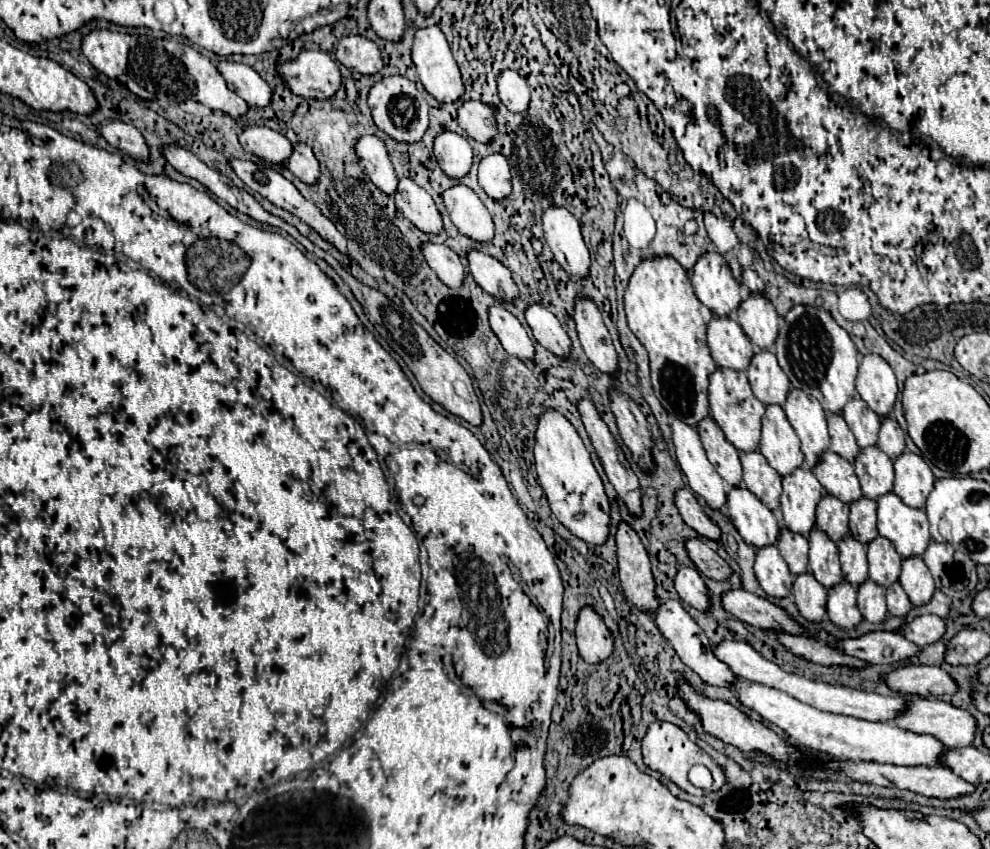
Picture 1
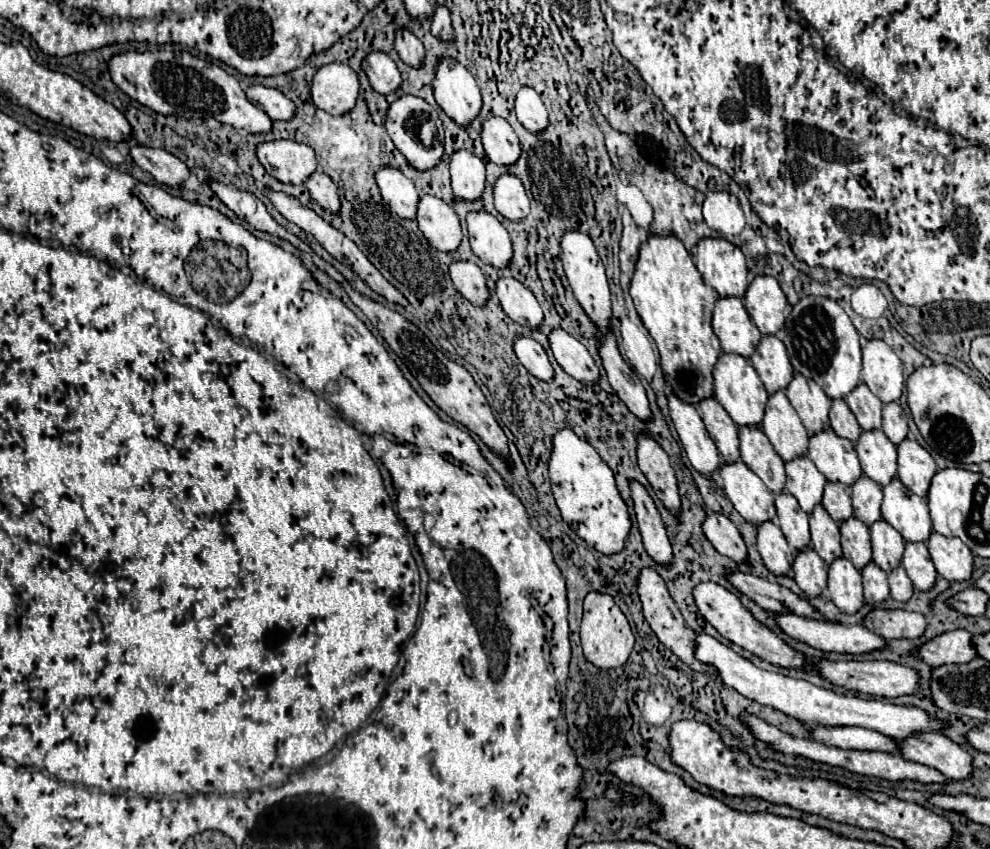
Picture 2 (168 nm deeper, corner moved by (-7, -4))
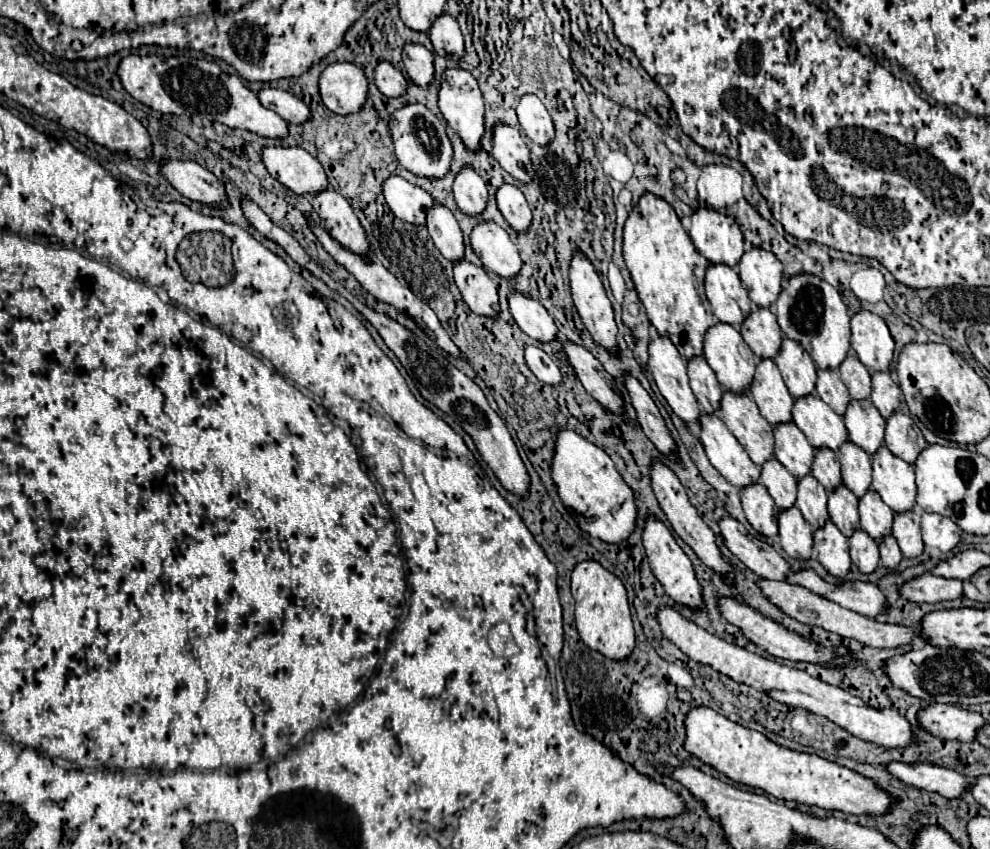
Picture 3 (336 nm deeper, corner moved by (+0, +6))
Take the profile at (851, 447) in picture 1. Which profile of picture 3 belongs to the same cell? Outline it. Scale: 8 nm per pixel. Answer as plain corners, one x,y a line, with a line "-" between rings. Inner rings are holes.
832,368
818,370
816,392
838,416
844,414
844,410
850,402
850,394
848,394
848,388
844,386
838,370
832,370

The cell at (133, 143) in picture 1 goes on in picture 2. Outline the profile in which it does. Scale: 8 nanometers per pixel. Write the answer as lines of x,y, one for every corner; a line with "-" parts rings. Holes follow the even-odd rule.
133,146
131,148
131,158
139,168
143,168
157,182
167,184
167,186
179,186
189,176
187,166
163,148

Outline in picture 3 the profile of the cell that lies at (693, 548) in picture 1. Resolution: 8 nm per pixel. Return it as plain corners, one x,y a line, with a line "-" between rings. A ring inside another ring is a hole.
760,580
758,582
762,592
782,610
786,612
788,616
804,622
804,624
810,624
810,626
820,626
824,630
830,630
830,632
836,632
844,638
854,638
866,646
878,646
878,648
898,648
898,646
904,646
904,644
912,644
918,640
920,636
920,630
904,630
904,626
894,626
894,624
882,624
874,618
866,618
866,616
860,616
858,612
852,612
852,610
846,610
834,602
828,602
826,598
820,598
816,594
812,594
810,590
804,590
802,586
792,586
792,584
786,584
786,582
768,582
768,580

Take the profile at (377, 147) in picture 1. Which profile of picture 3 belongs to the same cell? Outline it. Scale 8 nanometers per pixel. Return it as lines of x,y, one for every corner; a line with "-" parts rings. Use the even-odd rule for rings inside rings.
392,176
384,182
384,198
396,218
416,226
426,226
426,210
434,206
434,198
426,190
400,176

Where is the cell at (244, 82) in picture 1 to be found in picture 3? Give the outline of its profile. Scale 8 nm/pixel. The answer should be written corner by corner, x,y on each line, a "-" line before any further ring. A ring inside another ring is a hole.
266,88
258,92
258,98
264,106
268,106
270,110
274,110
278,116
282,116
288,124
304,124
312,118
308,106
304,102
300,102
294,94
284,92
284,90
274,90
274,88

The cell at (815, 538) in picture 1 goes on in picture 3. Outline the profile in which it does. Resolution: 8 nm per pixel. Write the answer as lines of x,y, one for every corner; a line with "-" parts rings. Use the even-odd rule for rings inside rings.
806,474
804,478
798,480
796,506
800,508
800,512
810,522
812,528
820,528
828,520
826,500
828,500
828,494
826,494
824,486
814,476

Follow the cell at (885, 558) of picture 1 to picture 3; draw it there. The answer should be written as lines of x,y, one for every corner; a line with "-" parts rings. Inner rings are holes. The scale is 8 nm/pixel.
868,490
858,504
860,510
860,526
874,538
880,540
884,534
892,532
892,518
894,512
882,502
876,490

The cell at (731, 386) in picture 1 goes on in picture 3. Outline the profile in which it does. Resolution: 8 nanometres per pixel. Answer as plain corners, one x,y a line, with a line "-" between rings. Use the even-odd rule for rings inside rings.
718,322
706,330
706,334
704,334
704,358
710,364
710,368
716,372
720,386
724,390
732,390
732,392
748,390
748,386
752,382
752,374
756,370
756,362
760,360
750,350
750,346
744,342
740,330
732,324
724,324
724,322

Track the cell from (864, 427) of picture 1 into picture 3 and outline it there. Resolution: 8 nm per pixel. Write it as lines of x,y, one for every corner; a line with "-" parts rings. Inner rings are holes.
848,354
844,358
844,362
838,366
842,382
848,386
850,390
850,398
854,400
862,400
870,396
870,372
868,368
856,358
856,354

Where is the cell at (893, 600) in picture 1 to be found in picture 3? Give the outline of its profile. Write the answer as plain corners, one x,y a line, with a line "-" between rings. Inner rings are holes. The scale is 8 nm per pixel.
884,536
880,538
880,562
886,566
886,568
898,568
900,560
902,560
902,552
900,552
900,546
896,542
894,536

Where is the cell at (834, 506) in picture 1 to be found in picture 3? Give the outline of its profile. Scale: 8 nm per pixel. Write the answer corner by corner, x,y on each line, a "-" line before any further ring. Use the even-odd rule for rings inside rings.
818,448
814,454
810,474
826,488
826,492
832,492
842,482
840,462
836,458
836,452
832,452
830,448

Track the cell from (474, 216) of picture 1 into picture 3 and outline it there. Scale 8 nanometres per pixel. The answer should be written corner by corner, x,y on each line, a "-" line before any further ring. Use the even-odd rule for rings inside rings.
480,222
472,230
470,240
472,240
474,252
478,254
486,270
502,278
514,278
520,272
522,260
518,256
518,250
510,240
508,232
498,224

